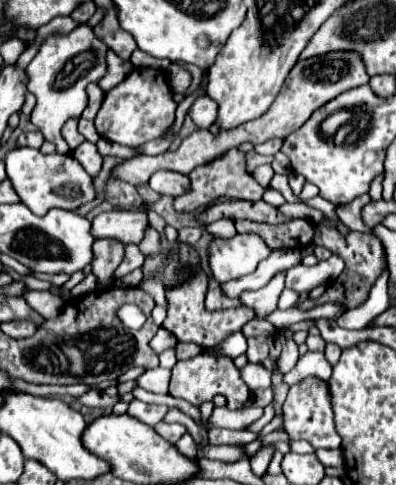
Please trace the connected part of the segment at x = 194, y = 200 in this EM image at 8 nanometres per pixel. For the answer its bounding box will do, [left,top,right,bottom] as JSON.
[173,149,267,213]

